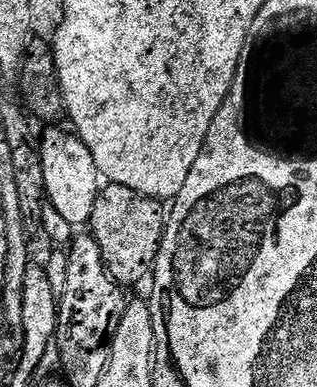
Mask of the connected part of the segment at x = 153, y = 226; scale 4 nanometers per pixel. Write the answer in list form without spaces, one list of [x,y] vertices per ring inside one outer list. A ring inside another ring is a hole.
[[[107,183],[100,190],[89,231],[100,246],[108,275],[123,289],[145,282],[159,263],[159,254],[163,251],[163,215],[159,207],[156,200],[125,189],[125,185]]]

